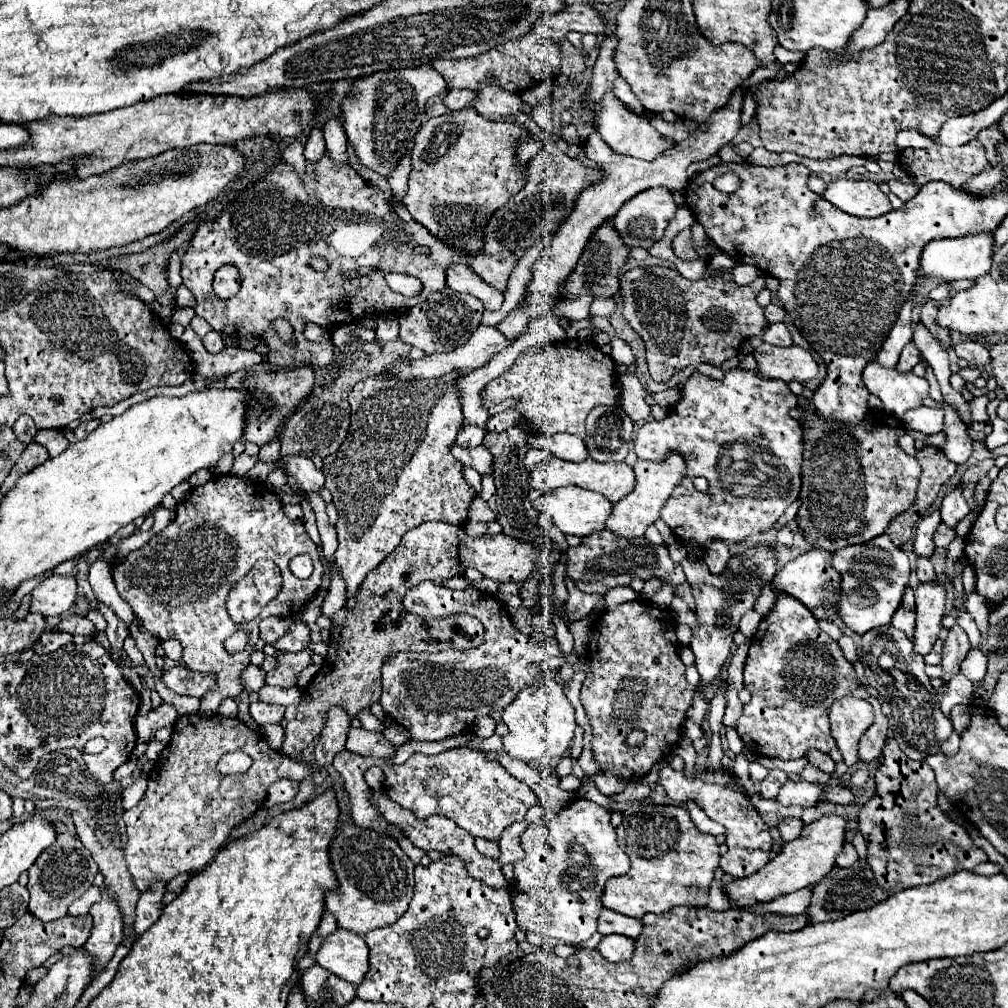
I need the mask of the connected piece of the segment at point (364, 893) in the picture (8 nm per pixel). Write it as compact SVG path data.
M342 822L338 834L330 846L330 858L338 876L338 892L326 892L326 910L336 918L338 926L354 934L364 936L366 932L394 924L406 910L414 894L414 862L402 852L396 840L378 834L368 828L358 828L354 822Z

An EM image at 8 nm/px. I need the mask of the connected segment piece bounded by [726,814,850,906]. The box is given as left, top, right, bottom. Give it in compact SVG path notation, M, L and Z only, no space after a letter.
M824 814L816 822L804 826L796 840L786 842L786 846L782 846L776 858L770 860L764 868L760 868L752 876L744 876L740 880L730 882L726 886L726 894L732 904L750 906L754 902L770 902L776 896L808 888L820 882L834 868L834 860L838 852L842 852L842 844L846 840L850 840L850 820L840 814Z

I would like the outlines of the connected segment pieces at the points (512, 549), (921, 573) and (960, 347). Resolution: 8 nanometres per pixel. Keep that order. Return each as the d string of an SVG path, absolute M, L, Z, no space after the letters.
M424 522L416 528L412 528L410 532L406 532L402 536L402 542L398 544L398 548L390 556L386 556L372 572L366 574L362 588L358 588L358 596L352 596L332 616L332 636L330 636L330 646L328 646L328 654L324 658L322 670L304 688L302 702L298 706L298 714L284 728L284 742L282 742L280 752L286 756L292 756L292 758L302 754L302 750L320 734L328 708L342 706L354 718L362 708L376 702L380 698L380 690L382 690L380 668L388 656L394 656L396 652L406 652L406 650L412 650L412 652L442 652L448 648L450 650L470 650L470 648L476 648L482 644L484 626L478 618L474 618L470 614L454 614L454 616L428 618L428 620L408 614L402 606L402 598L412 586L427 580L443 585L444 581L452 576L462 576L468 566L478 568L484 576L498 580L498 582L512 582L512 580L524 582L530 574L534 574L538 570L540 556L542 556L542 548L532 544L532 542L520 542L520 540L506 536L506 534L470 538L470 536L466 536L464 528L452 526L448 522Z
M918 558L916 560L916 576L918 576L920 582L936 580L936 574L934 574L934 568L932 568L930 558Z
M960 342L954 346L958 358L968 360L972 366L986 366L992 362L992 356L988 352L986 346L982 346L980 342Z

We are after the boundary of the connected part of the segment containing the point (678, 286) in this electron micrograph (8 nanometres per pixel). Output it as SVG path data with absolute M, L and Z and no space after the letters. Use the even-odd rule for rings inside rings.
M718 252L710 258L708 270L700 280L688 280L676 268L662 266L640 266L620 276L620 294L624 298L622 314L646 342L648 372L656 382L668 382L674 372L688 364L710 362L720 366L740 350L746 338L760 334L762 328L770 324L764 308L756 302L766 274L740 288L734 280L724 282L714 276L714 270L730 270L728 264L734 264L734 260Z

